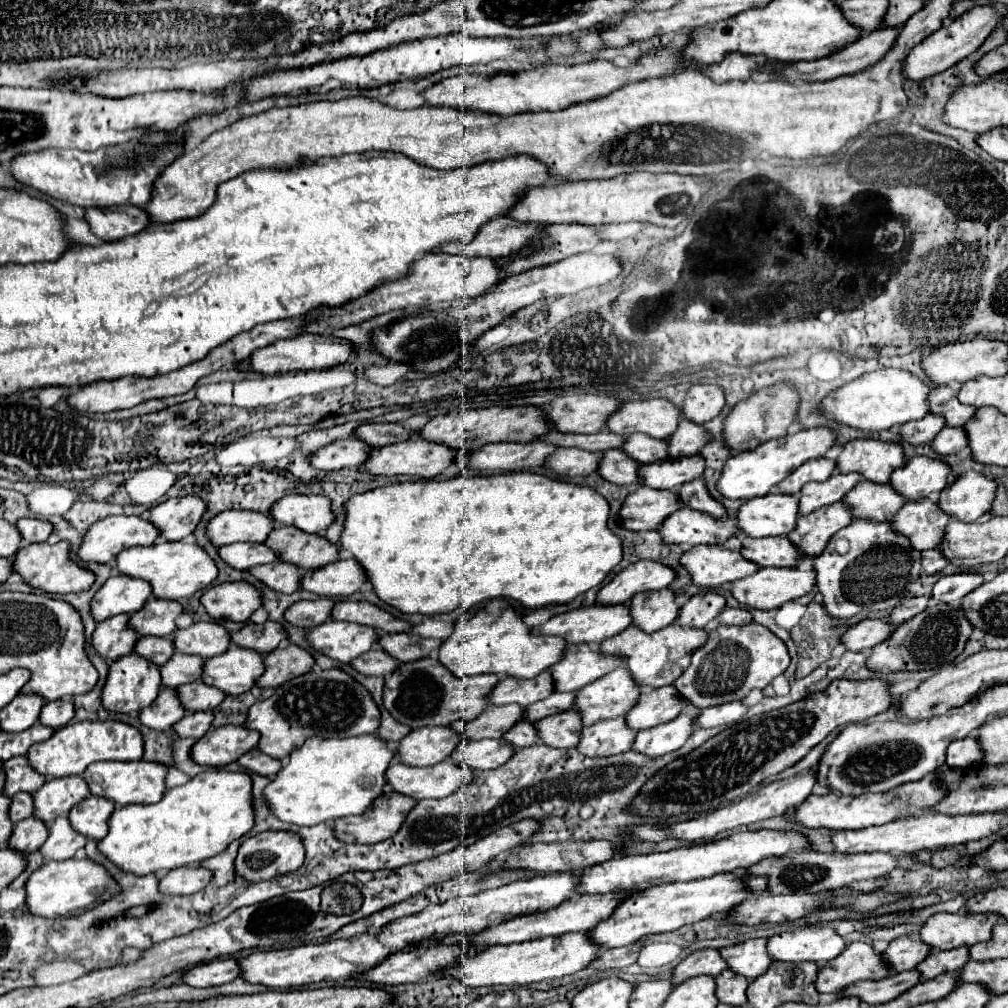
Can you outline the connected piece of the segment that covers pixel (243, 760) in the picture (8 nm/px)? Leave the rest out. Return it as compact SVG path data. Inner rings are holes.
M250 749L248 753L244 753L238 761L236 761L240 767L256 773L256 775L264 775L268 779L274 777L274 773L278 773L278 769L282 767L282 763L278 759L272 759L272 757L266 757L262 751L258 749Z

